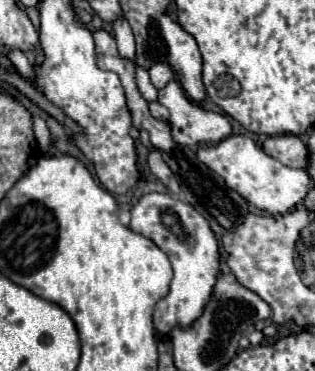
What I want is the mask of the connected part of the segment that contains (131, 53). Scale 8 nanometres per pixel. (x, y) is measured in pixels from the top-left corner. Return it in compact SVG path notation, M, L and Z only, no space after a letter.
M119 19L119 21L113 23L113 29L115 29L115 41L117 41L117 49L119 49L121 57L133 61L133 57L135 57L135 39L133 39L129 23L125 19Z

